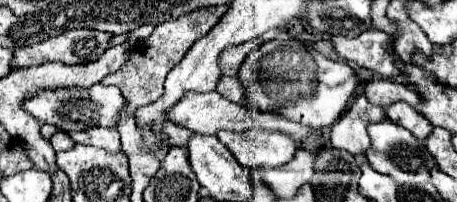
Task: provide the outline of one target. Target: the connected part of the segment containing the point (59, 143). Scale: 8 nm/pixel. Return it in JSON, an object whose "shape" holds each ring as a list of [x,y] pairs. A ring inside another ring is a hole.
{"shape":[[[61,130],[55,132],[49,141],[55,152],[63,152],[63,150],[69,150],[69,148],[75,146],[75,142],[69,138],[69,134],[65,134],[65,132],[61,132]]]}

